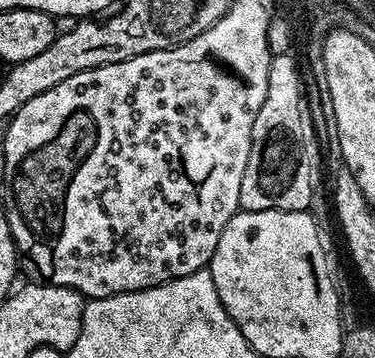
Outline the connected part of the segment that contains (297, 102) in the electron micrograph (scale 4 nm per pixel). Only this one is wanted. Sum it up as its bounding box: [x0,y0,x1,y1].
[240,52,319,211]

